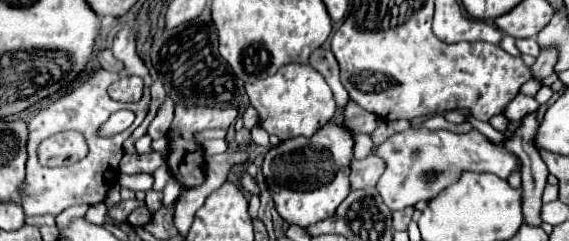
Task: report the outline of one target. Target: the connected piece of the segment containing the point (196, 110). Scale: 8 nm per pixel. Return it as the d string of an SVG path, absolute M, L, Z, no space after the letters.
M176 105L174 111L174 121L170 127L170 153L166 155L166 163L170 167L172 177L178 179L184 187L198 187L204 181L204 151L200 145L194 141L194 133L202 129L218 129L218 127L230 127L238 117L236 107L226 107L226 109L214 109L214 107L186 107L186 105Z

